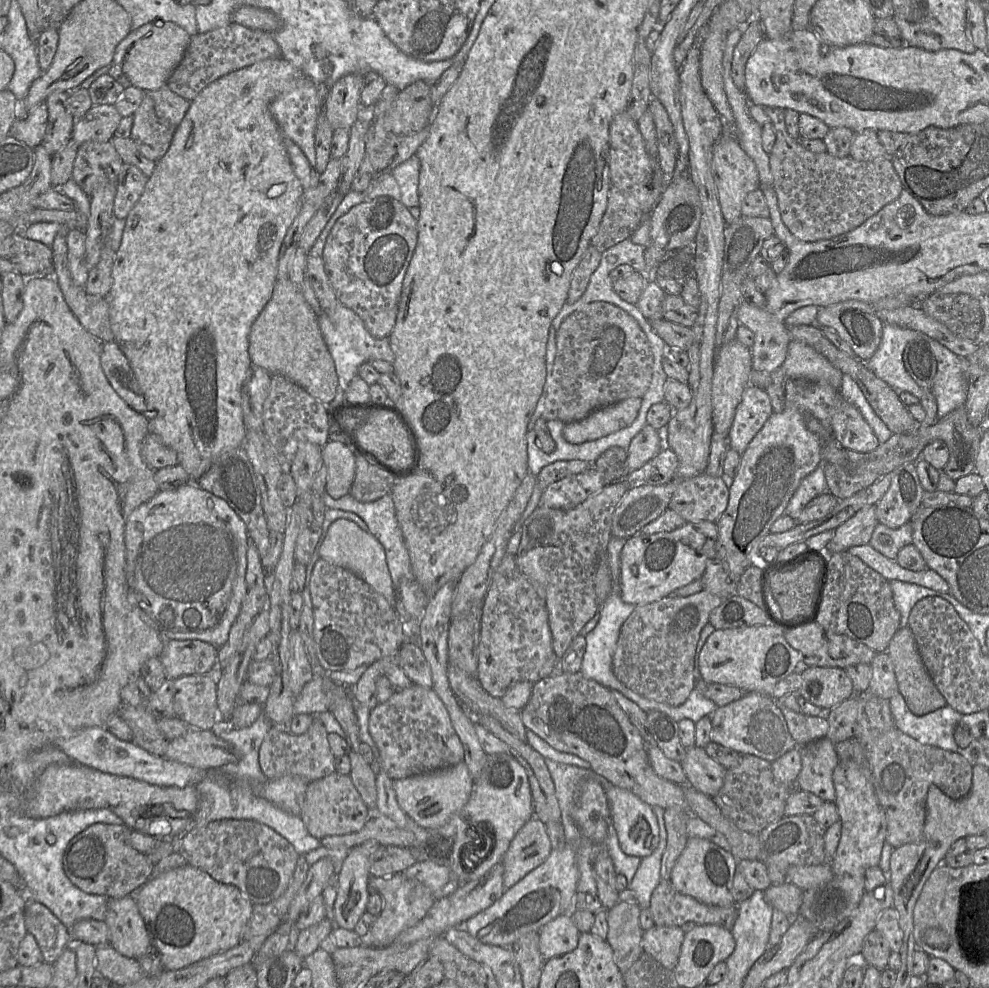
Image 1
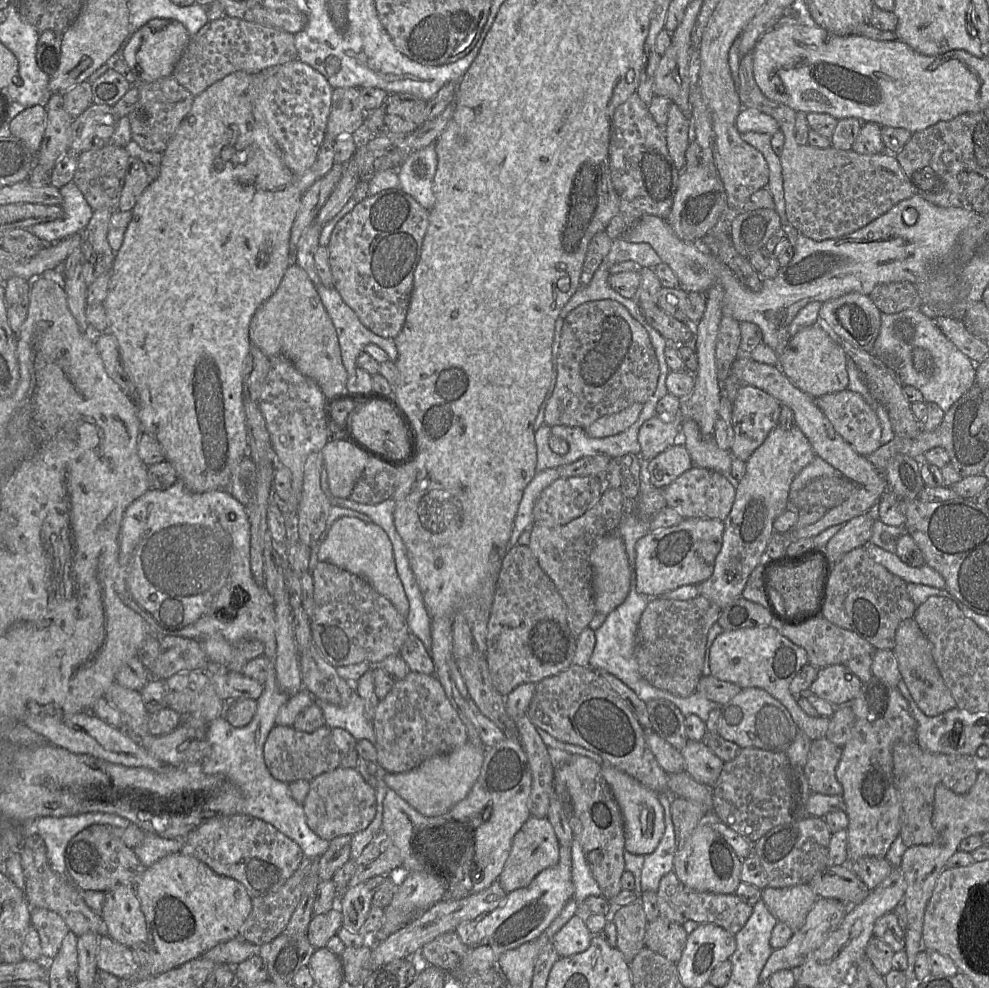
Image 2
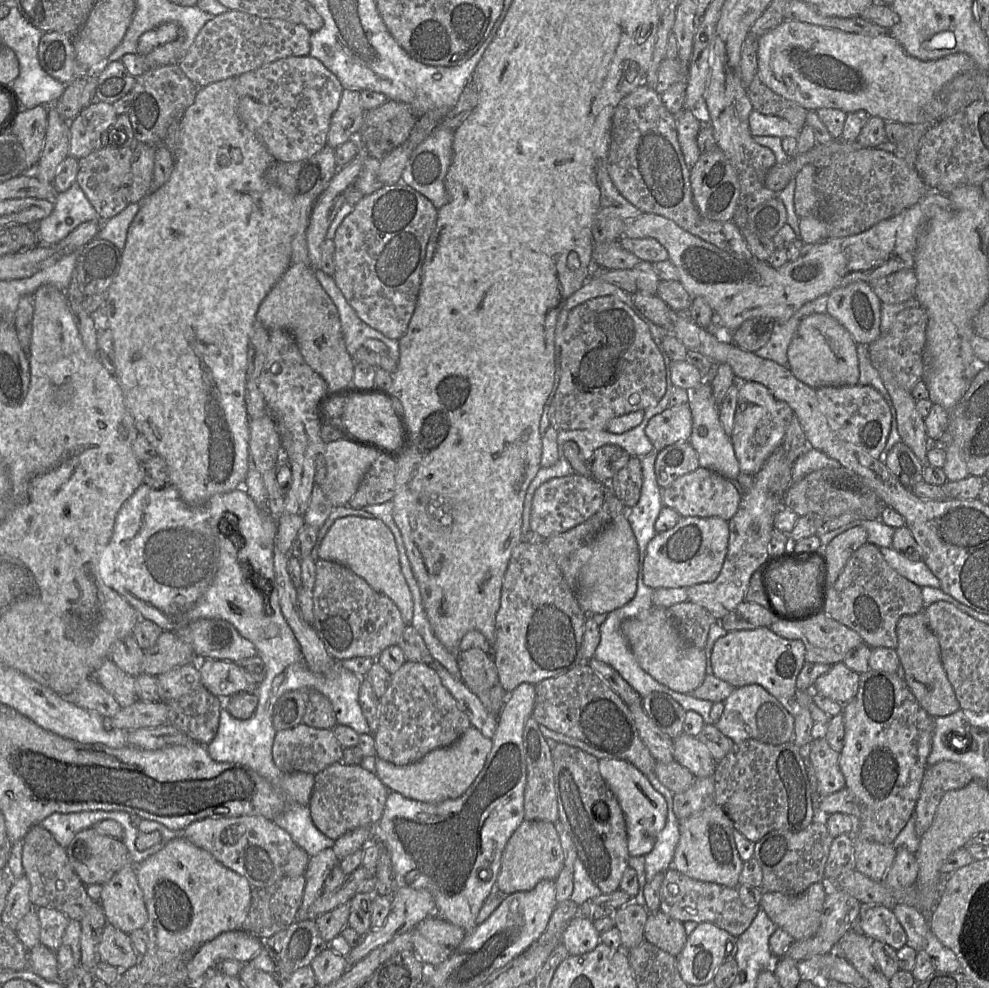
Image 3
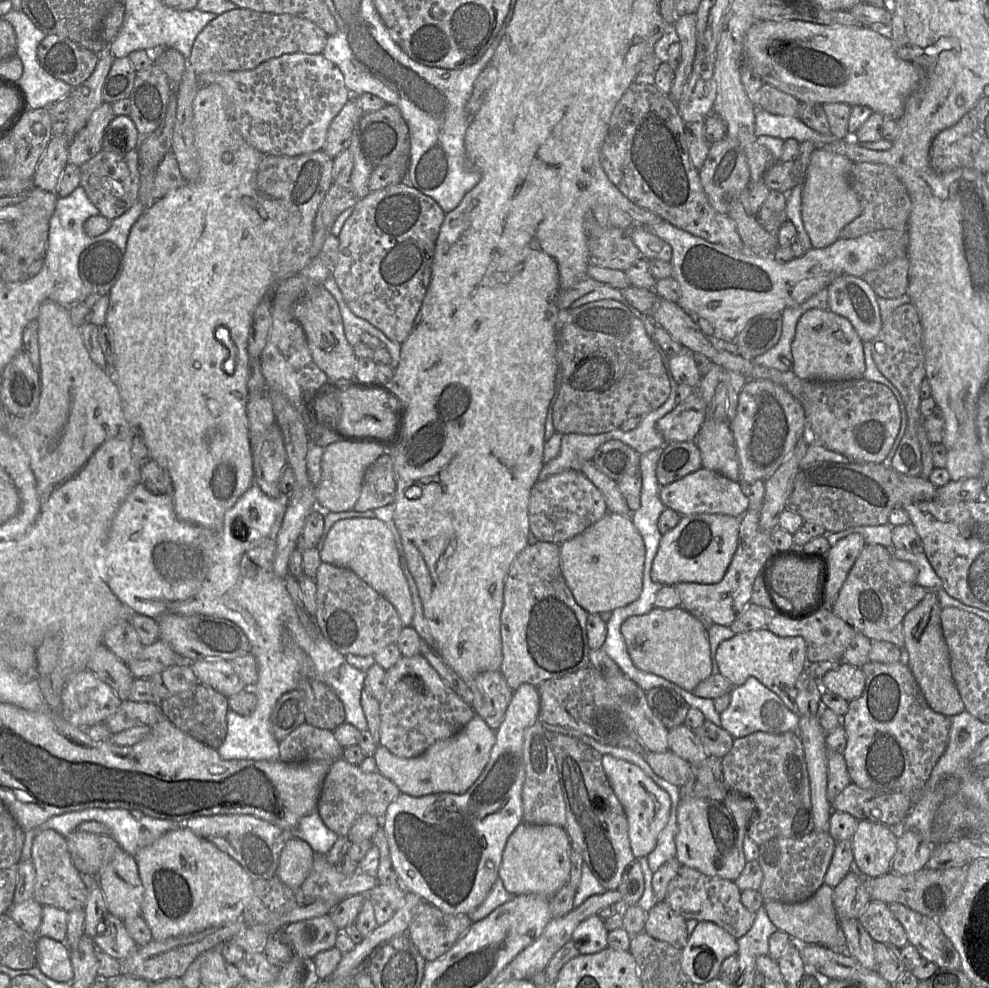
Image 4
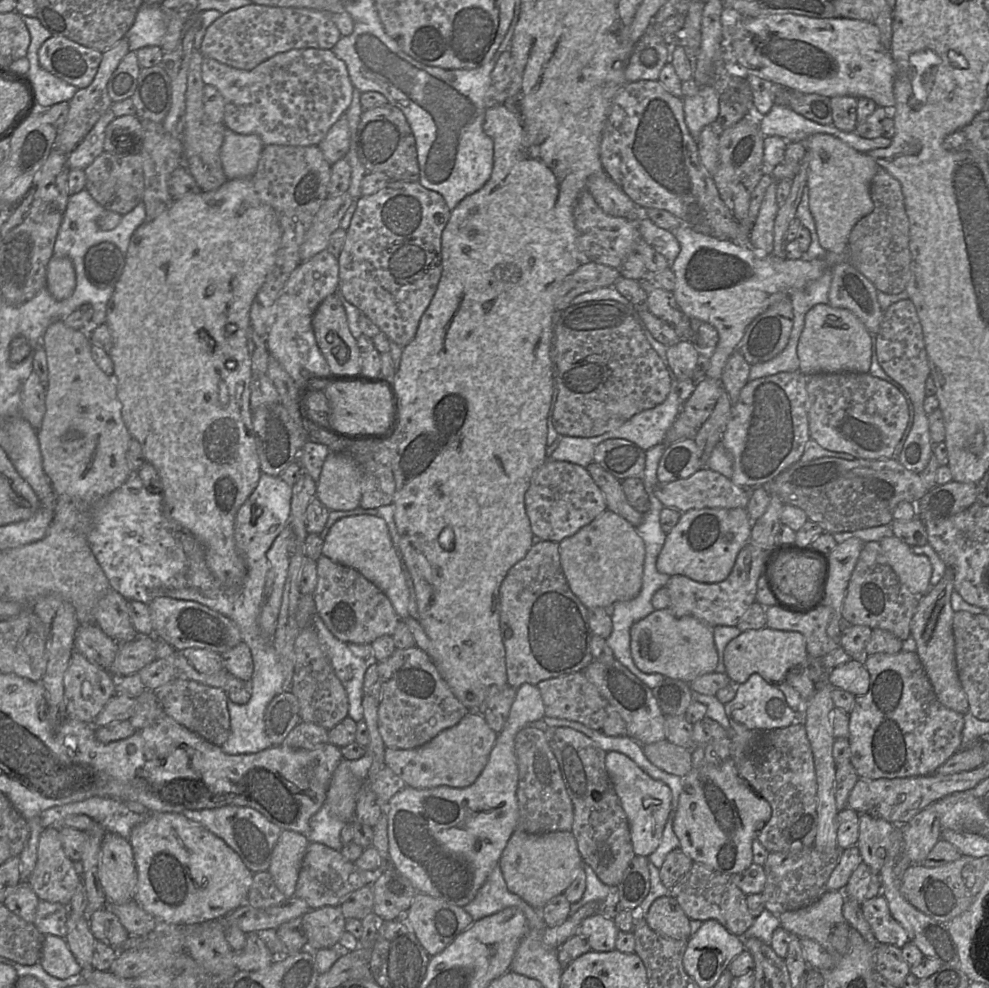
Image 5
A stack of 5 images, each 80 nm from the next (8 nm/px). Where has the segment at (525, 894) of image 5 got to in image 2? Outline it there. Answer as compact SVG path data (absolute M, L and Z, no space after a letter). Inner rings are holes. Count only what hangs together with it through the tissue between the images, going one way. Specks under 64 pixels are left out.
M530 816L513 838L509 856L499 882L506 893L527 887L544 869L555 866L560 858L560 843L547 818Z

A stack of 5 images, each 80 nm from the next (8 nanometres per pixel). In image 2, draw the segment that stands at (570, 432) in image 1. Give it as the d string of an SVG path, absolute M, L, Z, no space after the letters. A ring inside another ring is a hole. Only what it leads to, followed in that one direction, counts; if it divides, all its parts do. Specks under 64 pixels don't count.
M636 402L629 407L610 415L604 415L584 428L588 436L603 438L619 434L634 424L643 408L643 404Z

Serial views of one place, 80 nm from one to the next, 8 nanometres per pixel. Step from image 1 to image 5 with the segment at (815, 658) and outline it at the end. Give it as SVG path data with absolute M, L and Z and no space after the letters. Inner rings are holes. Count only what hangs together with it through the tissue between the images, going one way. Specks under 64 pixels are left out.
M826 605L809 612L795 612L775 606L767 607L766 627L779 631L793 631L802 634L806 640L808 656L823 658L841 647L840 637L829 637L827 627L833 610Z

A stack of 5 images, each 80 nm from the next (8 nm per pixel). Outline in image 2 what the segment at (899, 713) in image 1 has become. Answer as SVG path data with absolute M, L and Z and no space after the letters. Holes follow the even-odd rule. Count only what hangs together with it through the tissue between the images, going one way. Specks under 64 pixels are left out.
M902 677L897 687L907 700L911 714L916 720L917 741L924 750L932 753L938 751L944 754L956 754L956 750L965 748L965 740L957 742L953 734L953 732L958 732L957 724L960 723L957 716L961 709L955 707L937 716L926 716L916 706Z

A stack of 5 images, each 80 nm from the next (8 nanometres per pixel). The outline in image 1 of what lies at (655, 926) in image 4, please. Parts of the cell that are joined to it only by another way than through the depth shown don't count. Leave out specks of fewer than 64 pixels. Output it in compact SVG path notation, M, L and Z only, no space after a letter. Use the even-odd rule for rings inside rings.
M654 925L643 933L641 946L664 968L673 971L677 965L685 933L681 927L661 927Z

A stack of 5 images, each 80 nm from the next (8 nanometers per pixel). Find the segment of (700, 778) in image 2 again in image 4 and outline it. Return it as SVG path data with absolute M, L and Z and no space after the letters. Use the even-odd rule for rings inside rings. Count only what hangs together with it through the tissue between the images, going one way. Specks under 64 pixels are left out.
M684 724L668 731L668 744L670 751L688 761L691 766L700 764L708 756L694 730Z

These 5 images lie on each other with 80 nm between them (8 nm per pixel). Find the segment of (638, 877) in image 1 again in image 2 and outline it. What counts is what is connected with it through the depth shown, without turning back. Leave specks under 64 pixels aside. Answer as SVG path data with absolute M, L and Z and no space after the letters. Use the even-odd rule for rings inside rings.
M664 792L658 794L658 797L664 808L665 830L654 852L645 856L641 872L641 891L643 893L658 890L660 880L673 871L674 858L678 851L670 812L673 796L670 792Z

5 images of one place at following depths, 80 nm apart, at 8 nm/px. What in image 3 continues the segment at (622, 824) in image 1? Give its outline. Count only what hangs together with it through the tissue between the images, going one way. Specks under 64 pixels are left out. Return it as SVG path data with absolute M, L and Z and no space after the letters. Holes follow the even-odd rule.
M602 758L599 760L599 769L624 813L630 856L645 856L652 851L659 833L666 825L667 802L665 798L654 789L647 776L627 761Z

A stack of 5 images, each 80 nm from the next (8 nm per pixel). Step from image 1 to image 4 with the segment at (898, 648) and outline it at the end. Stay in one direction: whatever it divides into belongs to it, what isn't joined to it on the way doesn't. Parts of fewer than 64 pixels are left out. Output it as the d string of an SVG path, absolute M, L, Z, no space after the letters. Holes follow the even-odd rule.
M927 590L924 599L903 619L904 649L907 651L907 665L929 707L945 716L953 716L965 710L965 705L955 685L949 650L941 627L942 606L936 593Z

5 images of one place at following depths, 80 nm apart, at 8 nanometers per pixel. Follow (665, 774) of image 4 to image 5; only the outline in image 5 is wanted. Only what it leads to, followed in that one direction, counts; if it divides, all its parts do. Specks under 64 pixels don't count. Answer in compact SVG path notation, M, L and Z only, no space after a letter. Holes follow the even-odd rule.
M667 739L642 747L647 759L668 774L685 777L692 769L692 749L677 746Z

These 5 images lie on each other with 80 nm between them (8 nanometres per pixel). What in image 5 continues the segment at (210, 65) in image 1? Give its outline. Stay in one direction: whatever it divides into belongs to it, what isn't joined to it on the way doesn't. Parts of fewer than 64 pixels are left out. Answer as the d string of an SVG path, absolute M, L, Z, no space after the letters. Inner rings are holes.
M251 3L231 10L216 19L207 28L199 50L204 58L212 58L233 68L252 70L263 61L289 50L332 49L341 37L335 23L324 12L308 8L273 7Z

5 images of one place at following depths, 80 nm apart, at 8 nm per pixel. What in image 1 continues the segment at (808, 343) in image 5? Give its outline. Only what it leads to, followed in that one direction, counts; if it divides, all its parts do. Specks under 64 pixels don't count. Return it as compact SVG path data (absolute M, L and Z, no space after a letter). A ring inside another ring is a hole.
M790 341L782 369L787 378L824 382L837 390L842 385L843 373L814 348L801 342Z

